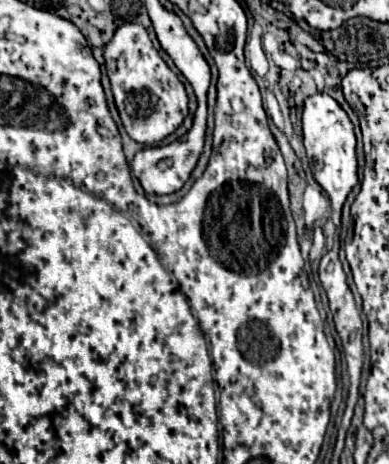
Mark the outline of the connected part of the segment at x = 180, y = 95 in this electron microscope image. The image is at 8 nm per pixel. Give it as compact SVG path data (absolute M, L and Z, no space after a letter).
M124 23L118 27L112 41L106 45L104 59L124 129L136 143L160 143L182 125L188 115L188 95L182 81L170 71L170 67L154 49L142 25Z

